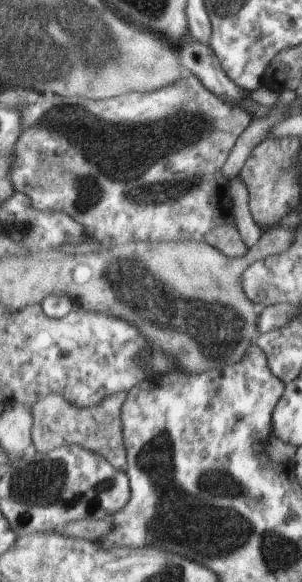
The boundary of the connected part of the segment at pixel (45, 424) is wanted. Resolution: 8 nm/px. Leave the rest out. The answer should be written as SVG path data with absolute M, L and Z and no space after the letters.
M123 391L97 403L91 408L81 408L74 405L64 394L50 395L32 405L35 415L33 421L33 445L37 453L48 453L50 450L76 444L88 449L94 449L105 456L121 470L129 465L127 447L123 438L123 423L121 413L128 399L129 391Z

